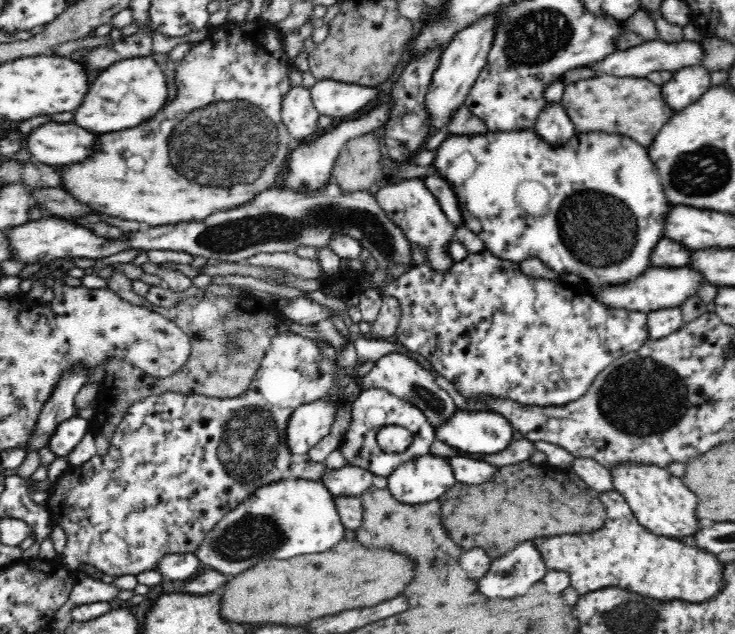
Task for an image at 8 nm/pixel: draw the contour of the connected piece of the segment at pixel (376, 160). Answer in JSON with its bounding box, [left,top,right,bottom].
[330,133,386,190]

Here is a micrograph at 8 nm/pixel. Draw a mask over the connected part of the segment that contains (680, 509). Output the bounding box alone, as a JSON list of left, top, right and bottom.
[612,464,700,540]

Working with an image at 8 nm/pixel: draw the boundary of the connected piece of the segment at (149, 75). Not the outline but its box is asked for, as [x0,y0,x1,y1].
[76,54,167,134]

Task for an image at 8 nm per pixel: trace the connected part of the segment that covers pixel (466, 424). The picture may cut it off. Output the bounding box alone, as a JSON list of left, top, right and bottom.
[436,411,514,456]

